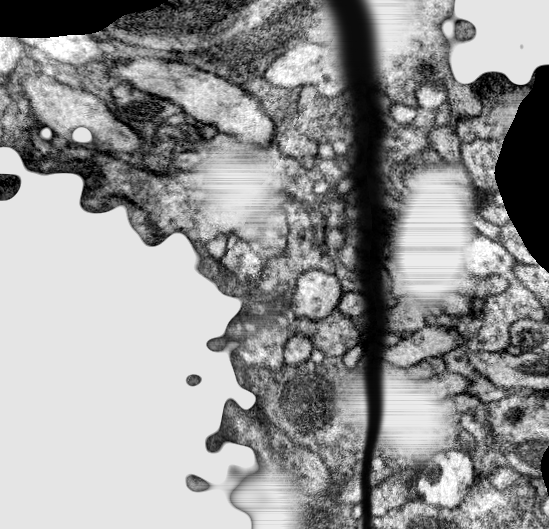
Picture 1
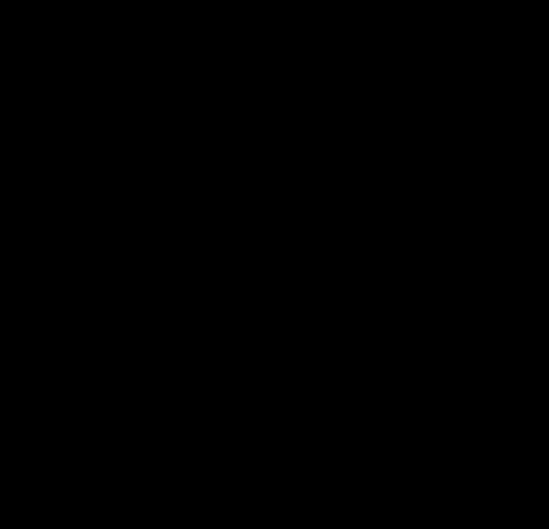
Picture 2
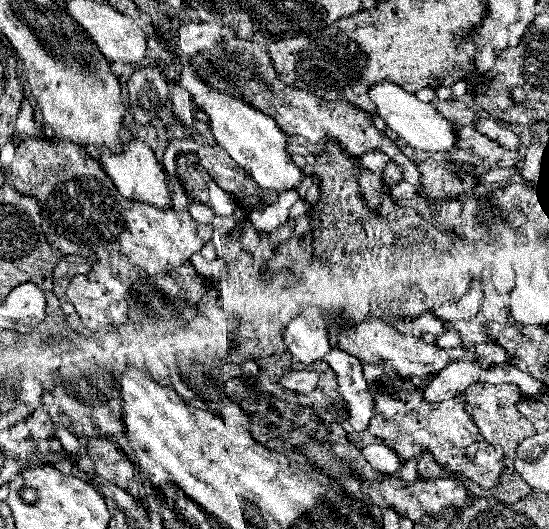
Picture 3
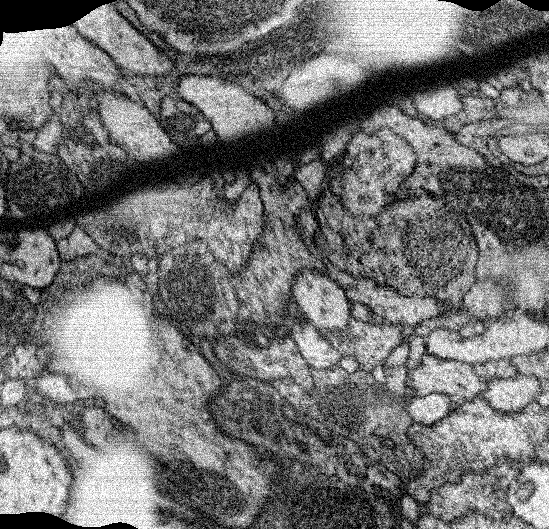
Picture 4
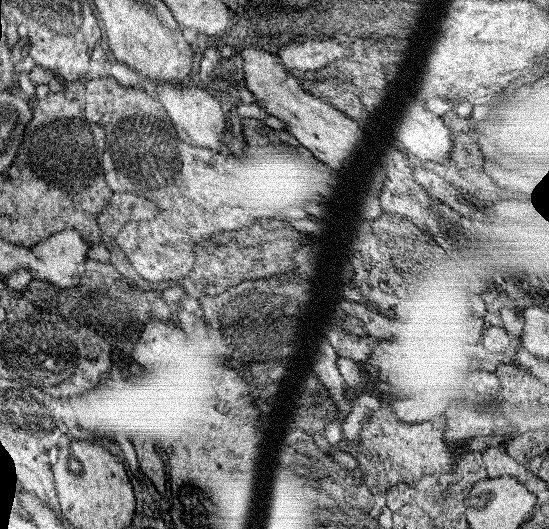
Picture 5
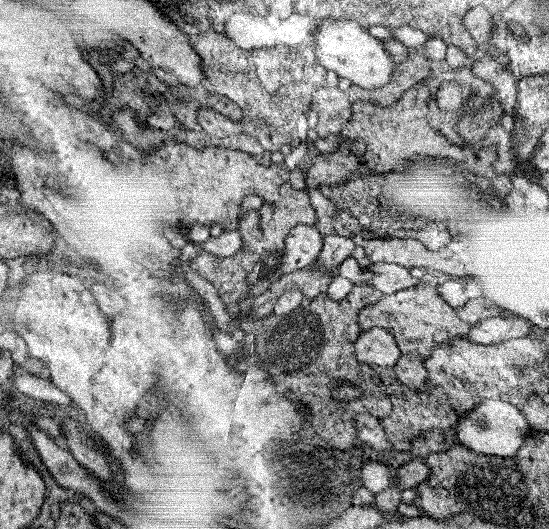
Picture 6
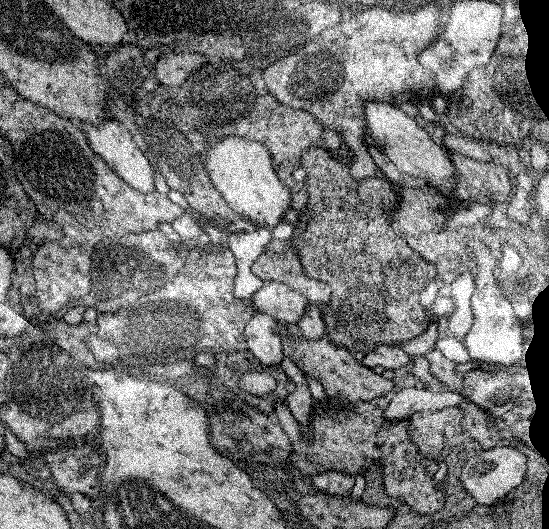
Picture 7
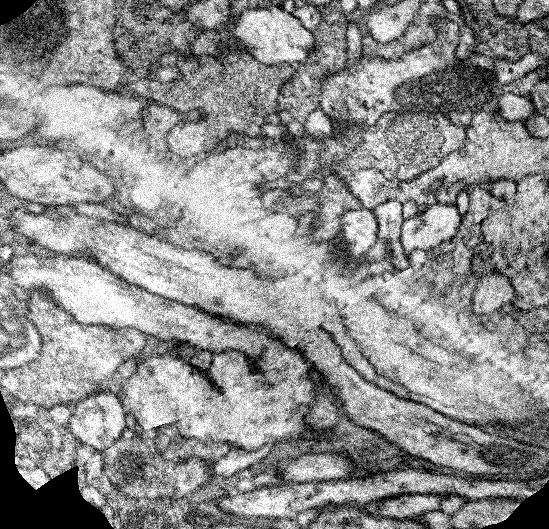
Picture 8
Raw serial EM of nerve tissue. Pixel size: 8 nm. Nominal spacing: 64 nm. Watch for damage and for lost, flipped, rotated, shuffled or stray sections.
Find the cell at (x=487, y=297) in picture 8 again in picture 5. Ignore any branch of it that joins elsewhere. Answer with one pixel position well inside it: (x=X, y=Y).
(x=421, y=408)

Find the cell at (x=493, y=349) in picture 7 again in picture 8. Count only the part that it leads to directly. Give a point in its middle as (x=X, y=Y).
(x=511, y=106)

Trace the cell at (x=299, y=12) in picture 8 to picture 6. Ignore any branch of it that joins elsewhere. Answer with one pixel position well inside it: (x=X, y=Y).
(x=395, y=48)

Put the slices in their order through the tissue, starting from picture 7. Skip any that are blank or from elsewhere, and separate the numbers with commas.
7, 3, 5, 4, 1, 6, 8

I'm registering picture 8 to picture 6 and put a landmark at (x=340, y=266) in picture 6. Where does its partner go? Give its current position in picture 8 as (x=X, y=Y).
(x=403, y=232)

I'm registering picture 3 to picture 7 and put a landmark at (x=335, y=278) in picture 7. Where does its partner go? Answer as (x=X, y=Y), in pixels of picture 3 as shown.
(x=353, y=257)

